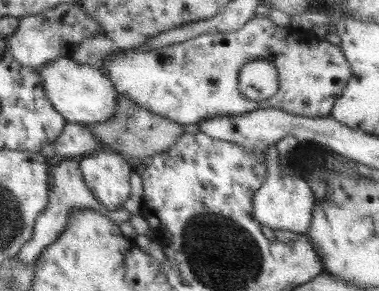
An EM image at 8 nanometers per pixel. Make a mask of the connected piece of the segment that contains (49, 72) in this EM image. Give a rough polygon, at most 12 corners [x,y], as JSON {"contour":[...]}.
{"contour":[[60,57],[38,70],[54,109],[104,123],[119,96],[98,66]]}

